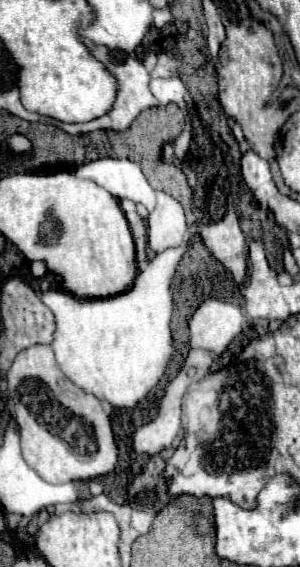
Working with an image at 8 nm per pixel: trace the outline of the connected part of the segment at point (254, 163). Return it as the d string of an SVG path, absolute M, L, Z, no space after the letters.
M247 151L241 159L241 175L249 189L271 189L269 163L257 153Z

